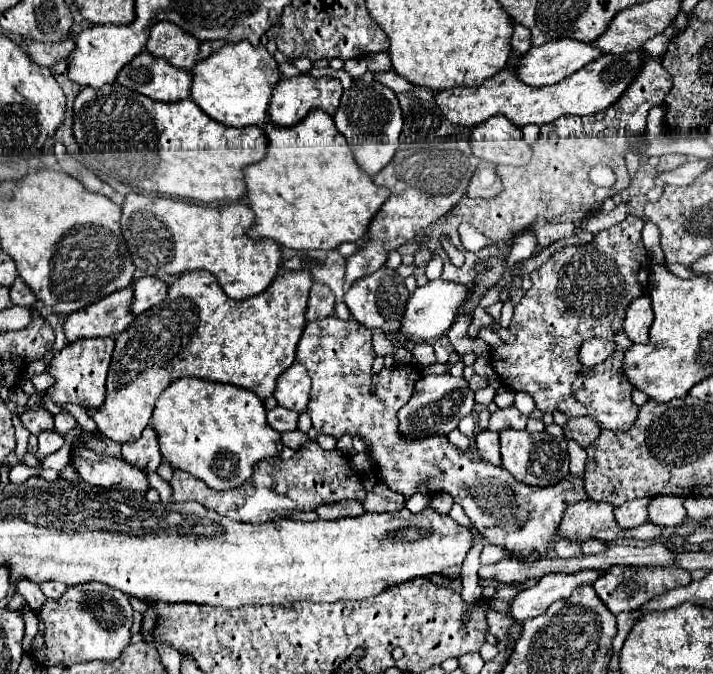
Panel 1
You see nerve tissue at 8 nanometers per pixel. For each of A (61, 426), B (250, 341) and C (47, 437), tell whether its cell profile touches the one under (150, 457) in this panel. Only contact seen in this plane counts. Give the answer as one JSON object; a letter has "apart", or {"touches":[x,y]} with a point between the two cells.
{"A":"apart","B":{"touches":[138,438]},"C":"apart"}

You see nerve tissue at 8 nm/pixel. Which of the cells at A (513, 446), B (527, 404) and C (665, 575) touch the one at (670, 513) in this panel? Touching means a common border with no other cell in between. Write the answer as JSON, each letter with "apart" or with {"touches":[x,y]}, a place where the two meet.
{"A":"apart","B":"apart","C":"apart"}

